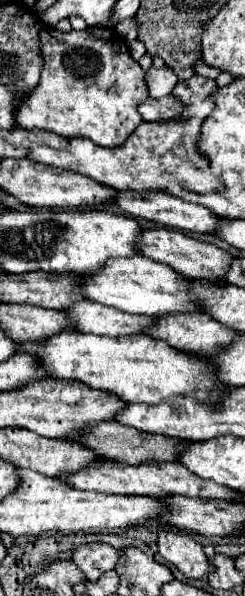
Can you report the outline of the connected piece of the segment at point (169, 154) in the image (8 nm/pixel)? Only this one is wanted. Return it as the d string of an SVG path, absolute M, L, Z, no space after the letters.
M193 76L189 80L179 80L173 94L185 104L183 120L143 122L121 146L115 148L101 148L89 138L67 138L67 146L61 150L49 146L33 146L33 150L29 150L29 160L47 166L57 166L63 170L73 170L115 190L145 192L167 190L171 186L181 186L193 192L221 190L221 178L209 172L207 158L197 152L201 122L213 110L213 100L209 98L209 94L215 90L217 84L211 78Z

